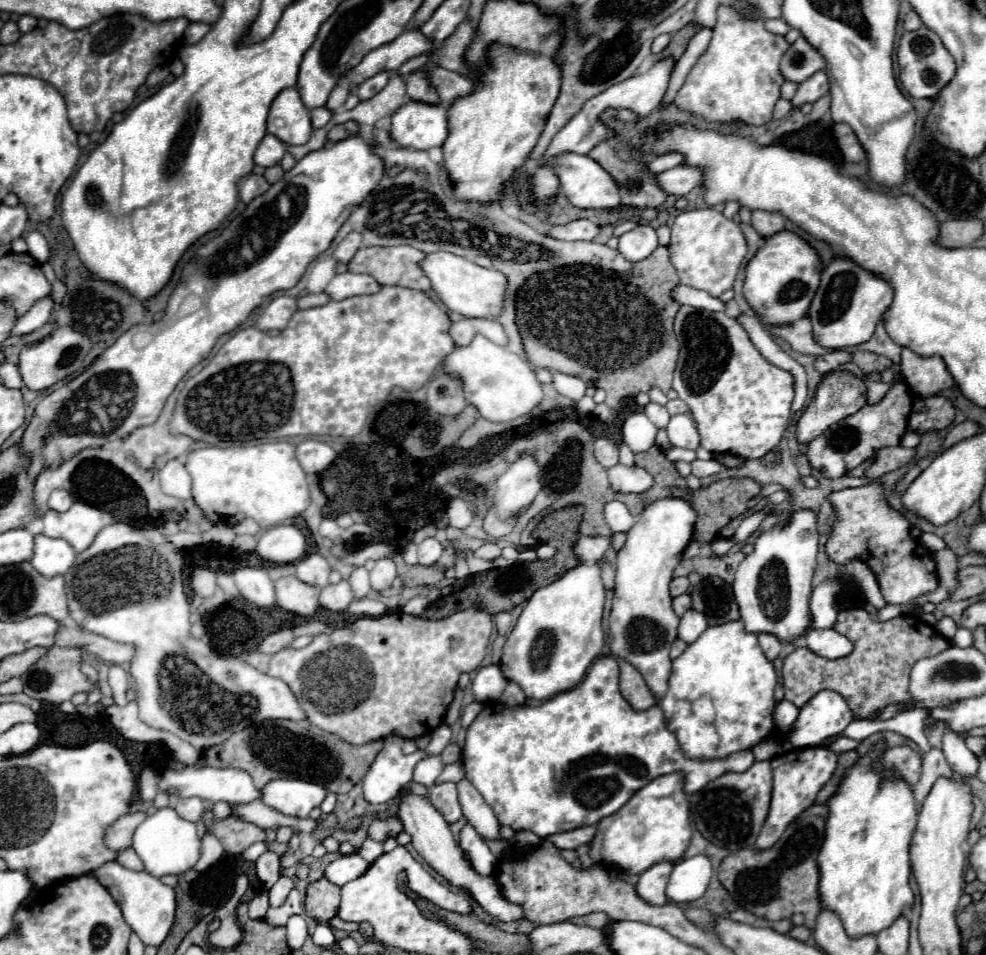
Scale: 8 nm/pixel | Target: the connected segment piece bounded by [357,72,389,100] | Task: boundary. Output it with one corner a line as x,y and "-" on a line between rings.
381,72
381,74
375,74
373,78
365,80
365,82
357,88
357,98
359,98
359,100
369,100
371,96
375,96
375,94
387,84
387,78
389,78
389,74

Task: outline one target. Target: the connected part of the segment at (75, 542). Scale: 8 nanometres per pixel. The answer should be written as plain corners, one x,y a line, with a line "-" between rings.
75,502
67,512
47,510
43,516
43,534
49,538
67,540
77,552
91,546
97,532
113,524
113,516
83,502

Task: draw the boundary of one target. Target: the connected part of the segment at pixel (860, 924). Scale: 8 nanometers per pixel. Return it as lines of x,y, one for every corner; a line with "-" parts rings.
877,742
867,754
859,756
857,762
845,770
837,790
827,800
827,822
825,840
819,852
819,898
821,906
839,914
845,932
849,936
877,934
895,922
895,916
903,914
905,906
913,904
913,892
909,886
911,862
909,842
917,820
917,806
913,790
897,770
875,772
881,756
885,754
887,742

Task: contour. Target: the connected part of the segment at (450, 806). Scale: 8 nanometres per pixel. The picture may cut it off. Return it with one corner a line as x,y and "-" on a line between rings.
445,782
445,784
433,784
429,788
429,796
431,804
443,814
443,818
453,824
457,822
463,812
461,812
461,806
459,806
459,800
457,800
457,786
453,782

